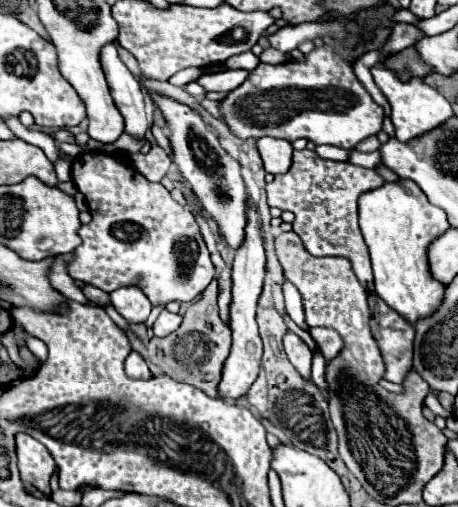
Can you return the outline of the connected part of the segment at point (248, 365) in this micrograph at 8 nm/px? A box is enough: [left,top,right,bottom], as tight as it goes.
[218,199,266,401]

